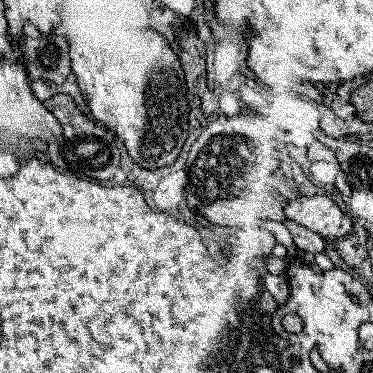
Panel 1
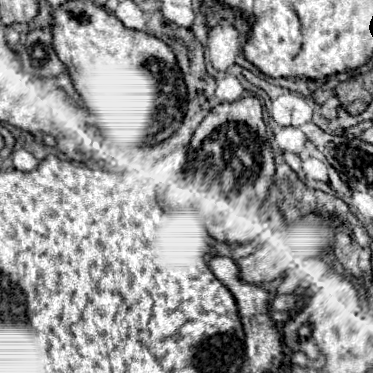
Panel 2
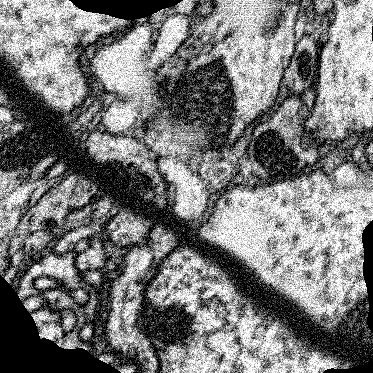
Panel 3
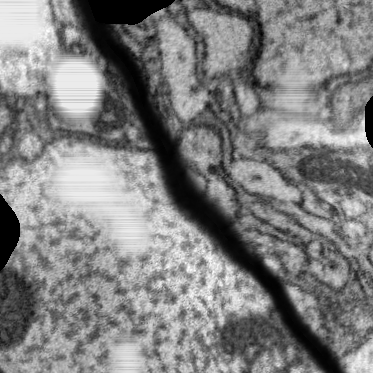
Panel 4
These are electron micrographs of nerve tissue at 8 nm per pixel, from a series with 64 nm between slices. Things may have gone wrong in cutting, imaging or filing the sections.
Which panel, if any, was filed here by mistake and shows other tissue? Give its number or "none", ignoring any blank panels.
none

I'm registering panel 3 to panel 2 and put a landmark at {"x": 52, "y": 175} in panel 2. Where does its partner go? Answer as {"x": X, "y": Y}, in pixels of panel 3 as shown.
{"x": 321, "y": 191}

